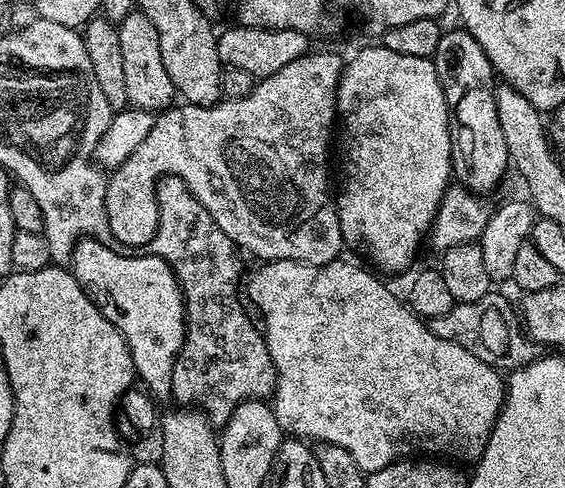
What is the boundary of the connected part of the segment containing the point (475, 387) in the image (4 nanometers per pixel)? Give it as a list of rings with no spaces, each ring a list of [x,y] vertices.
[[[338,257],[329,263],[324,263],[321,267],[313,267],[309,263],[296,263],[286,259],[275,259],[262,262],[261,267],[257,267],[253,272],[248,272],[243,283],[243,291],[248,302],[261,310],[261,315],[265,318],[263,322],[263,334],[265,344],[273,358],[275,373],[277,374],[277,384],[271,396],[271,406],[279,425],[286,432],[300,437],[305,441],[314,441],[318,444],[330,443],[345,447],[351,457],[355,457],[355,465],[363,472],[378,471],[388,465],[395,463],[399,459],[406,457],[448,457],[453,459],[470,459],[476,461],[480,459],[483,449],[489,440],[491,429],[497,420],[497,414],[505,404],[505,384],[502,372],[498,368],[487,365],[475,357],[475,353],[467,353],[463,345],[455,345],[455,341],[435,337],[435,333],[430,329],[428,322],[416,315],[414,311],[405,308],[404,303],[399,302],[388,289],[384,282],[380,283],[371,272],[365,267],[360,267],[357,263],[344,263],[344,258]]]

